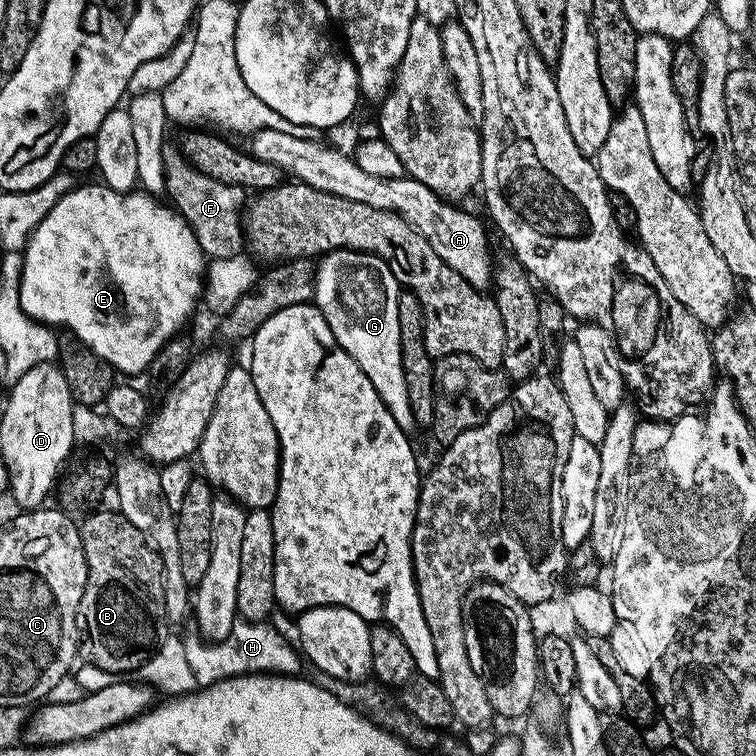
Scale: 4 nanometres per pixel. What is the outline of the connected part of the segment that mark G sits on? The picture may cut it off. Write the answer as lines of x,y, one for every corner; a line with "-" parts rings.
326,252
315,265
314,303
326,318
338,346
358,362
374,382
378,398
394,414
401,430
411,433
417,427
406,398
406,378
402,370
402,346
398,326
398,302
402,285
394,278
390,266
372,252

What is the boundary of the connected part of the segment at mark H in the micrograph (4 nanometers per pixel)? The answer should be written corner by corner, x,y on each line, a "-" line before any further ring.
238,618
226,639
215,642
205,642
196,634
187,635
184,638
186,657
198,684
205,688
227,677
241,675
299,675
304,664
297,647
294,644
292,646
271,624

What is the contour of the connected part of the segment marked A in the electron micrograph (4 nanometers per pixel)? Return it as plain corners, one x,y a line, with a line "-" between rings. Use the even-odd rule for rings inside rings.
263,128
251,133
251,155
262,162
274,162
289,177
295,178
299,183
308,184
314,190
322,190
334,194
338,198
346,198
350,202
362,202
366,206
374,206
378,210
399,212
402,219
411,226
415,232
422,234
430,246
434,246
434,254
446,262
470,286
484,290
494,280
494,259
488,253
488,236
484,233
484,224
476,216
447,204
445,197
439,192
430,190
422,182
412,179
405,174
400,177
384,178
368,174
356,164
351,155
339,152
336,148
327,148
319,144
319,139
307,140
296,138
292,134
282,134
282,130

